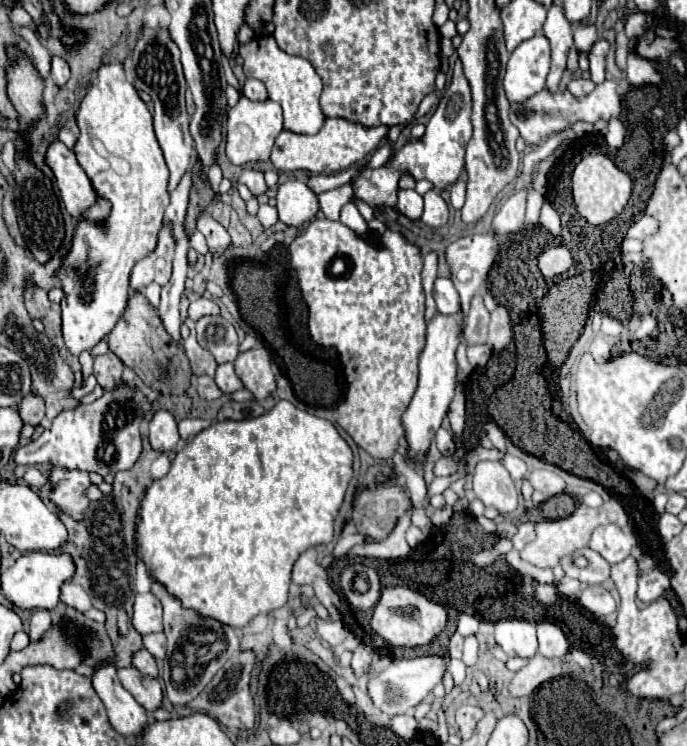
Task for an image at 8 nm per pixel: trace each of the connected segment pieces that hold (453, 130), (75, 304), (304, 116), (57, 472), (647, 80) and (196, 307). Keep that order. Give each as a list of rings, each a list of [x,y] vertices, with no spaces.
[[[460,62],[454,66],[454,76],[450,86],[446,88],[444,96],[440,98],[440,104],[436,112],[432,114],[430,122],[426,124],[426,132],[422,138],[408,140],[398,152],[394,152],[388,162],[380,168],[366,168],[360,172],[356,180],[352,180],[354,196],[352,200],[362,200],[378,210],[392,210],[396,208],[398,200],[398,182],[402,176],[412,176],[418,180],[430,180],[434,184],[434,190],[442,192],[450,186],[454,186],[464,172],[464,152],[466,144],[472,138],[472,124],[470,124],[470,112],[472,112],[472,98],[470,98],[470,86],[464,78]]]
[[[108,62],[98,66],[98,80],[88,86],[86,96],[76,112],[76,124],[80,128],[80,138],[72,152],[76,154],[82,170],[92,178],[92,188],[100,200],[110,200],[110,214],[102,220],[76,218],[76,230],[72,236],[70,252],[56,272],[64,298],[62,298],[62,332],[68,350],[78,356],[84,350],[94,348],[122,316],[130,296],[130,274],[138,260],[150,256],[158,244],[158,232],[164,226],[164,210],[170,202],[168,194],[168,168],[160,146],[154,136],[152,114],[144,100],[138,96],[132,82],[128,82],[124,66],[120,62]]]
[[[272,36],[254,38],[248,44],[242,44],[238,52],[244,60],[246,78],[260,80],[266,86],[270,100],[282,106],[284,130],[290,130],[296,134],[316,134],[324,126],[326,116],[322,114],[320,102],[318,102],[322,94],[322,80],[308,60],[282,52]]]
[[[54,468],[48,476],[52,494],[50,500],[60,506],[66,514],[70,514],[74,520],[80,520],[84,514],[84,508],[88,508],[88,498],[84,496],[84,490],[90,486],[88,474],[80,470],[64,470]]]
[[[630,38],[628,42],[628,48],[630,48],[630,54],[628,54],[628,66],[626,66],[626,74],[628,74],[628,82],[630,86],[640,86],[640,84],[658,84],[660,82],[660,76],[658,72],[654,70],[654,66],[642,58],[634,48],[636,48],[636,38]]]
[[[208,296],[192,300],[190,308],[188,308],[188,316],[192,320],[200,320],[202,316],[218,316],[218,314],[220,314],[218,302],[214,298],[208,298]]]

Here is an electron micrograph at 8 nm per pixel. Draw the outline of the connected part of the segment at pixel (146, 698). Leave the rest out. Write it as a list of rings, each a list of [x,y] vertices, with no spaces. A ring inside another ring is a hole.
[[[134,666],[118,668],[118,678],[122,686],[134,696],[138,704],[142,704],[148,712],[158,708],[162,702],[162,688],[160,682],[152,676],[142,676]]]

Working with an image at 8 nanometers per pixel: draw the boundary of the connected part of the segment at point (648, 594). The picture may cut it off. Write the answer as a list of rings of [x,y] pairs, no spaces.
[[[658,568],[638,578],[638,598],[646,604],[660,598],[668,588],[670,588],[670,578]]]

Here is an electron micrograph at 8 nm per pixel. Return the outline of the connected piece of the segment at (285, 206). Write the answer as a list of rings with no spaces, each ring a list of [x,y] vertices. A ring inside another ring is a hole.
[[[284,182],[278,188],[278,216],[288,228],[300,228],[320,212],[318,196],[304,182]]]

